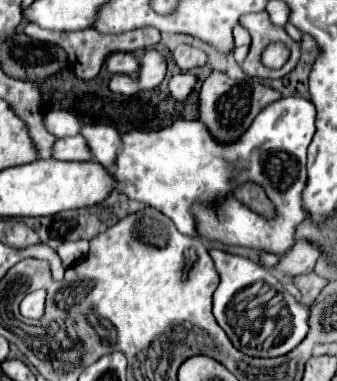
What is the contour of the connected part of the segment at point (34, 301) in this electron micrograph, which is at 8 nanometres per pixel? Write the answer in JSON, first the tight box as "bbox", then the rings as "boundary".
{"bbox":[22,291,44,319],"boundary":[[[34,291],[22,301],[22,315],[28,319],[40,319],[44,315],[44,291]]]}

